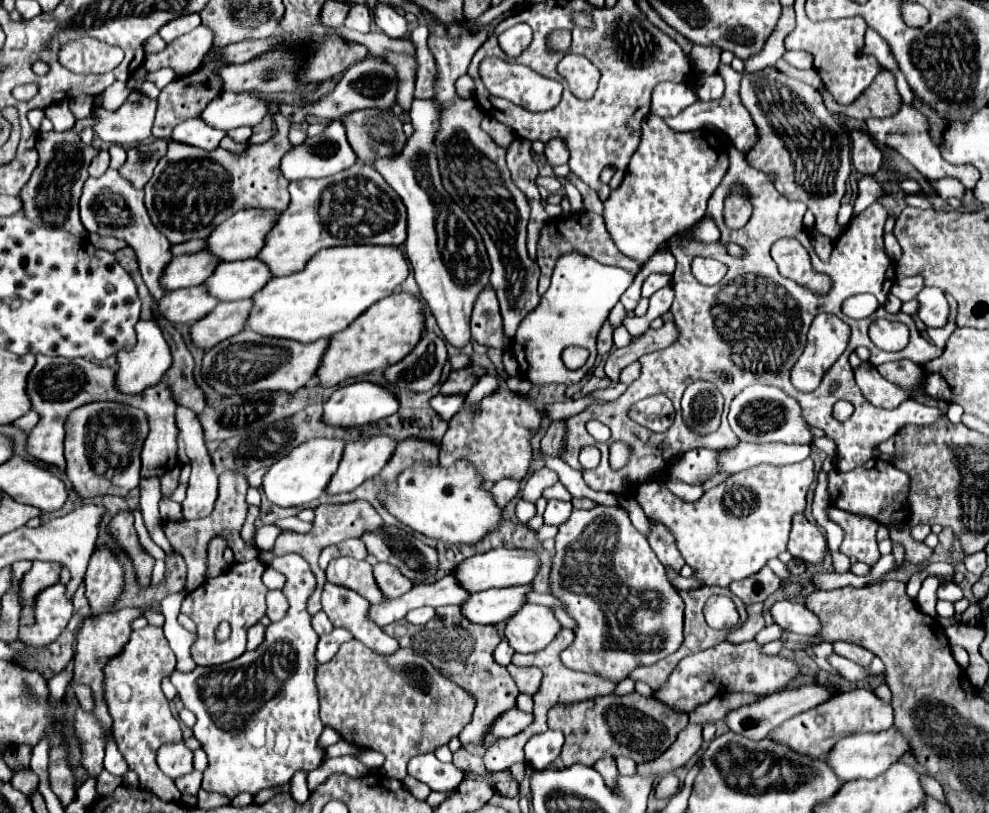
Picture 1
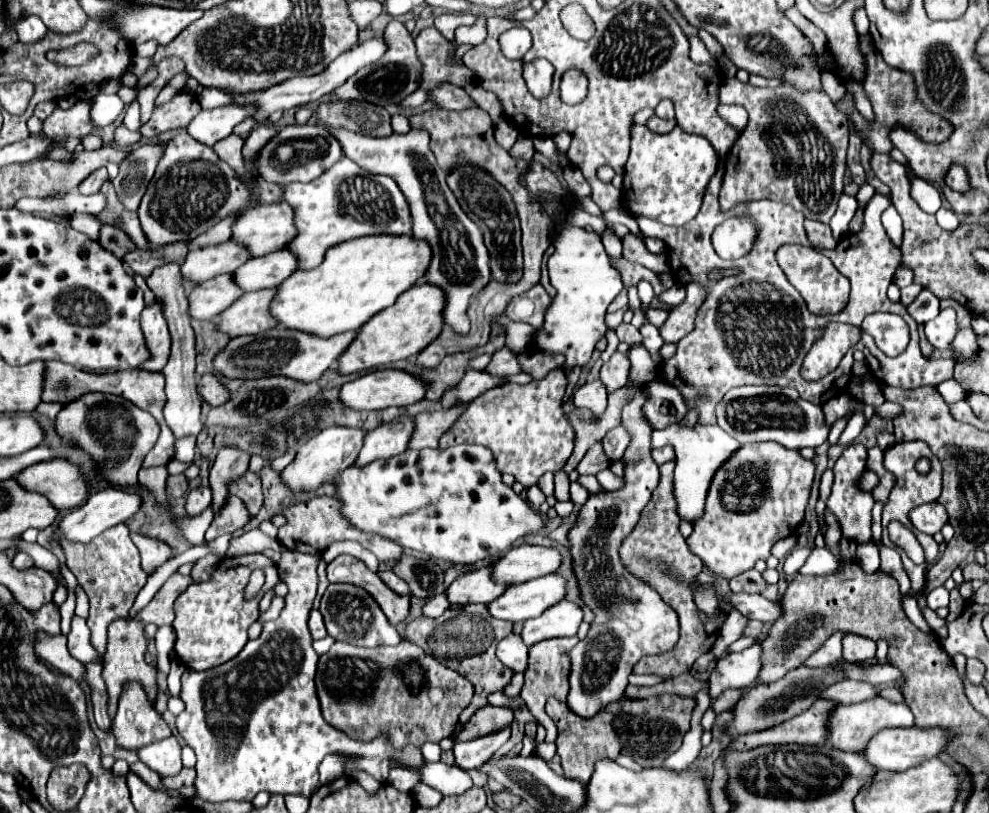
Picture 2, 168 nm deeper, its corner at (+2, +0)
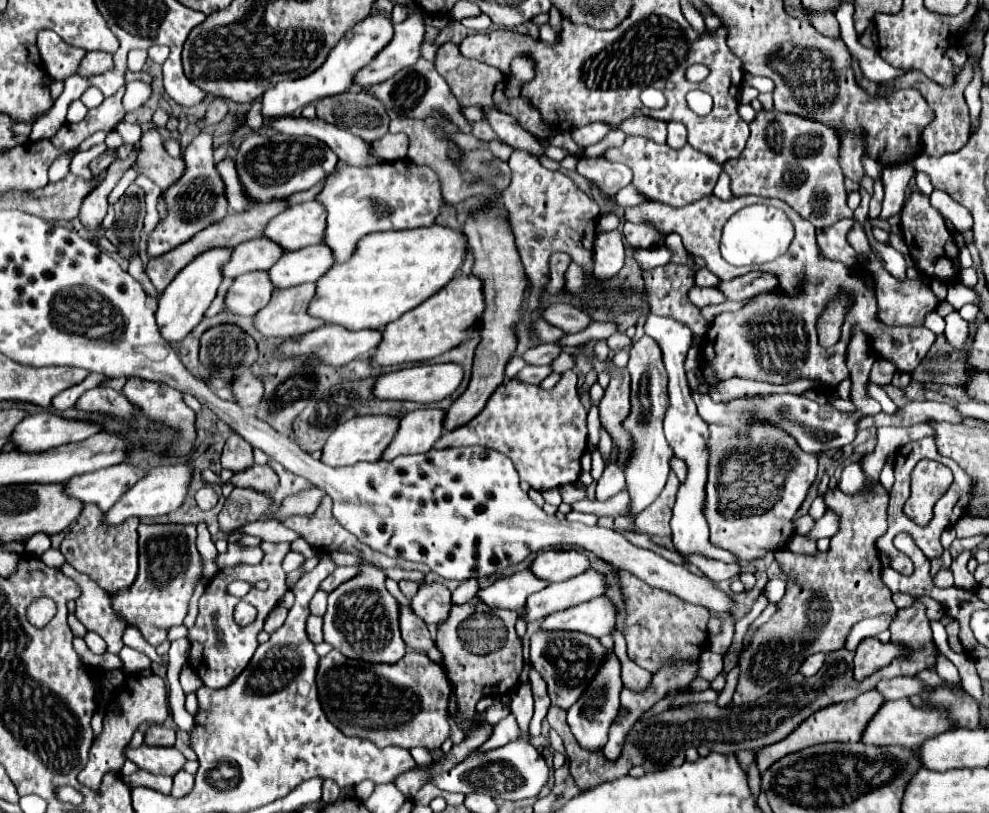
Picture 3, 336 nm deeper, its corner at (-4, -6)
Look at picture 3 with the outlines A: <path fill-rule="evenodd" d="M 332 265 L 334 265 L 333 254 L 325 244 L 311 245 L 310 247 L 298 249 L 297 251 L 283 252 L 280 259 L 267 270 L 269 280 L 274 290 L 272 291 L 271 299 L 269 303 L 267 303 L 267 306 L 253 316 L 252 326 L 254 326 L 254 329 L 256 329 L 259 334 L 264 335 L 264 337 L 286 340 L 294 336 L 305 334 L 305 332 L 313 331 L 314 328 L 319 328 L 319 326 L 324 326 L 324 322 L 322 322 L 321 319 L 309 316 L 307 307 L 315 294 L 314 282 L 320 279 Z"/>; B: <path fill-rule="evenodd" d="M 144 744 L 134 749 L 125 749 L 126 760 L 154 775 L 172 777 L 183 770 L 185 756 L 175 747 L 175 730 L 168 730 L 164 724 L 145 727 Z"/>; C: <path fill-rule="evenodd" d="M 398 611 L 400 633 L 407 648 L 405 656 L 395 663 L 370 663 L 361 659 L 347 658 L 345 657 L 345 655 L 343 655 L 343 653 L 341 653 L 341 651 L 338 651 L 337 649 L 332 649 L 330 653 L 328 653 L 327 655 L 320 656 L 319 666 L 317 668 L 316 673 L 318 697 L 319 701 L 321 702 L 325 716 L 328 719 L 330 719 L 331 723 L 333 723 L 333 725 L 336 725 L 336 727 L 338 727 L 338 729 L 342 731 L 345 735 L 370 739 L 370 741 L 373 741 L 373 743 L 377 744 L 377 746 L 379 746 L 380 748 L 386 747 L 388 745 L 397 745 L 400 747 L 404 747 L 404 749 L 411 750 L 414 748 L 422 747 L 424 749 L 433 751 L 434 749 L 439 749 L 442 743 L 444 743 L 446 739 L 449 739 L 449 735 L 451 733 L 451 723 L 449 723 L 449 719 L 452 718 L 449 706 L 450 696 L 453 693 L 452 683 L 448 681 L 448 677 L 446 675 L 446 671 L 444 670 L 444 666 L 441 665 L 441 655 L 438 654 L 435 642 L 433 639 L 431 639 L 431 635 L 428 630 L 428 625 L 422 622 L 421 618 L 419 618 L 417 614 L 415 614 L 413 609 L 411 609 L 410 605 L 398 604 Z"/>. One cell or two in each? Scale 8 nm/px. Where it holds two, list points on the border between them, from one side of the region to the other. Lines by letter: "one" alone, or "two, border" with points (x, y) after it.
A: two, border (313, 282), (305, 282), (286, 288), (274, 288)
B: two, border (144, 744), (159, 745), (174, 746)
C: two, border (407, 649), (422, 649), (440, 665)

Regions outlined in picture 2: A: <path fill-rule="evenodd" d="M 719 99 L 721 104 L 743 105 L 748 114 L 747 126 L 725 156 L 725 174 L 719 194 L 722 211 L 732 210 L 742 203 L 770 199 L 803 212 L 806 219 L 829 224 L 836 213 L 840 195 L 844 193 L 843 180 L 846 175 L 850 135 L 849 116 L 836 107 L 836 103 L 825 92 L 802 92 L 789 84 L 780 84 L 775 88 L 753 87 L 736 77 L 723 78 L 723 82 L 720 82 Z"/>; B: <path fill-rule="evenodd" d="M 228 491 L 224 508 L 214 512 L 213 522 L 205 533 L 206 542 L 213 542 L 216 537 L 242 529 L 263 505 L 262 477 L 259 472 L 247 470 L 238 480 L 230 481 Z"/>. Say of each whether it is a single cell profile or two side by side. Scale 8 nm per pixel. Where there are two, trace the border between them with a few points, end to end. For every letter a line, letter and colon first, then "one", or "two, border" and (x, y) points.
A: one
B: two, border (229, 494), (234, 494), (244, 504), (250, 517)

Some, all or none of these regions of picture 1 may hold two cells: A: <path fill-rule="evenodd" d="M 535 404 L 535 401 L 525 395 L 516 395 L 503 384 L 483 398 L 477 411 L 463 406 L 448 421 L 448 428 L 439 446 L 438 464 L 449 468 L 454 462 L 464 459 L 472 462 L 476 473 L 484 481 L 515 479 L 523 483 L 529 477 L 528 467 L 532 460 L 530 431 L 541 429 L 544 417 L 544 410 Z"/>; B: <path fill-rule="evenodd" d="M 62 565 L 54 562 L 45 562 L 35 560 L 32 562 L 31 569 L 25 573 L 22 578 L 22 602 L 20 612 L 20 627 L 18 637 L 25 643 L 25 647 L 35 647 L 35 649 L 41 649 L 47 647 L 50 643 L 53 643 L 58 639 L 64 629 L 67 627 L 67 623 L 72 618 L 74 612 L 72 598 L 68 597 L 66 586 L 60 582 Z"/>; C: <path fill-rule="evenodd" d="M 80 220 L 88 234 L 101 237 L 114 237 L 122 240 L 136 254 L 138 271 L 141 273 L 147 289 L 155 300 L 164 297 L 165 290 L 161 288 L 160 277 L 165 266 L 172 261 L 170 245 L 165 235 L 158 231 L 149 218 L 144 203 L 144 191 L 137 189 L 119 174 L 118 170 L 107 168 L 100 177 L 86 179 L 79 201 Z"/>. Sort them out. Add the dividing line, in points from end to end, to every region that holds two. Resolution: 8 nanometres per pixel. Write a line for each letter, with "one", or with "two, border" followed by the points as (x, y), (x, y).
A: one
B: two, border (59, 582), (43, 588), (35, 596), (31, 604), (33, 621), (20, 624)
C: one

